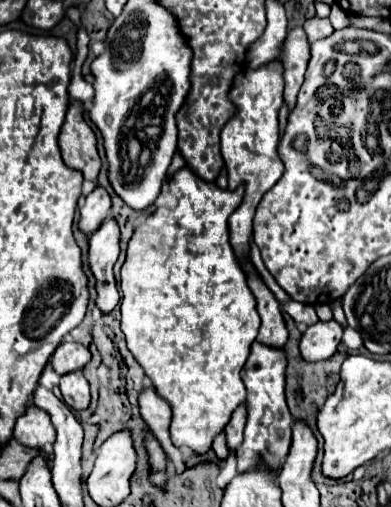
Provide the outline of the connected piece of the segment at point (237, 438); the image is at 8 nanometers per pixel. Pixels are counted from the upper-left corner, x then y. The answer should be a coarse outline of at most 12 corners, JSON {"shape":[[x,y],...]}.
{"shape":[[239,405],[225,427],[227,447],[237,449],[243,441],[247,405]]}

